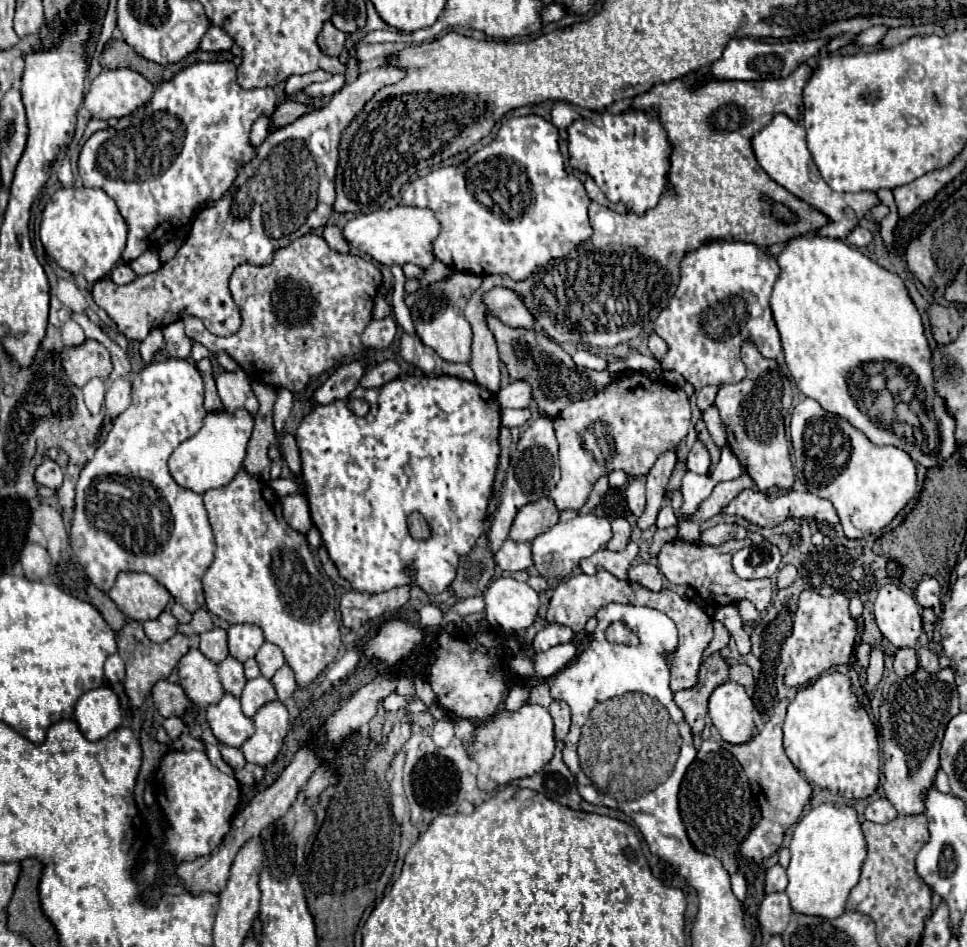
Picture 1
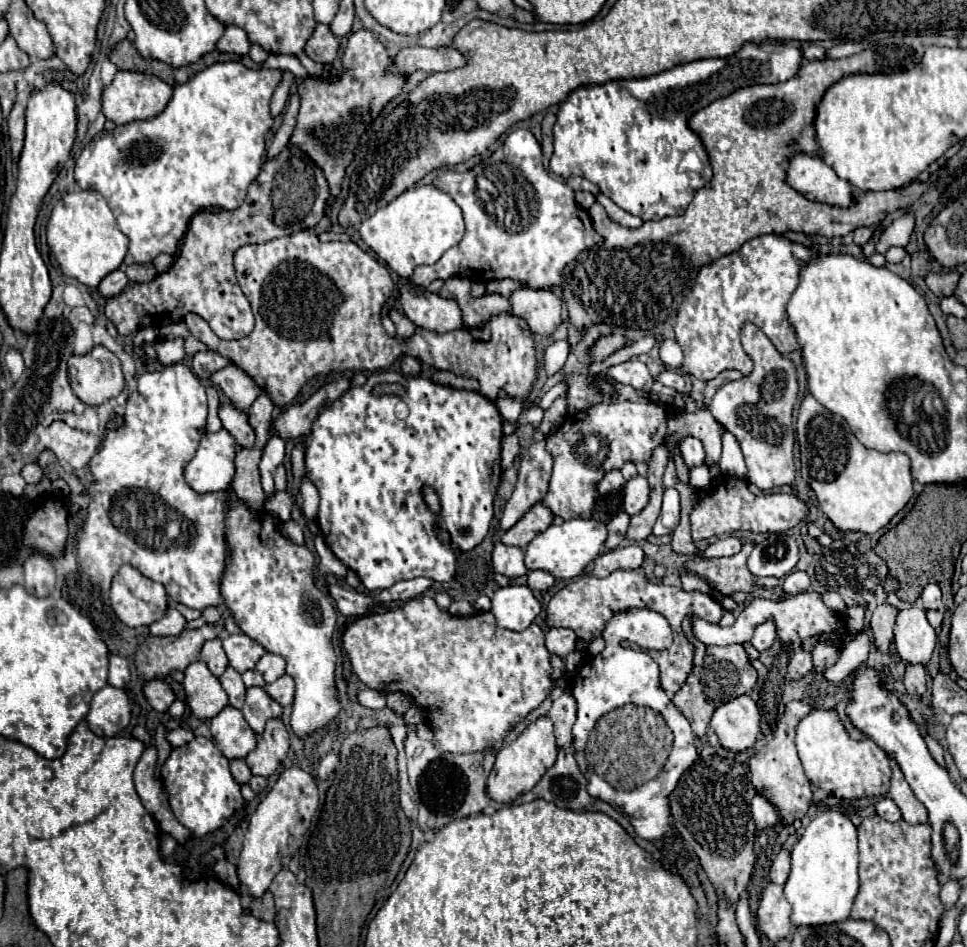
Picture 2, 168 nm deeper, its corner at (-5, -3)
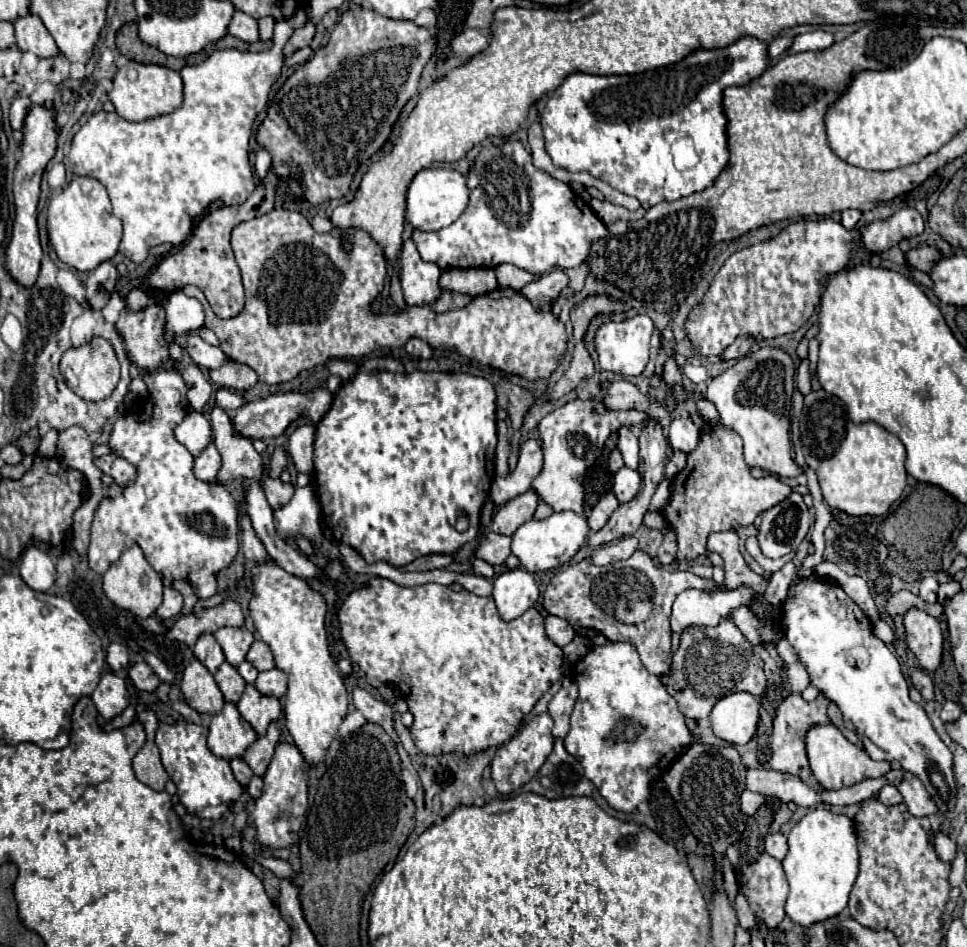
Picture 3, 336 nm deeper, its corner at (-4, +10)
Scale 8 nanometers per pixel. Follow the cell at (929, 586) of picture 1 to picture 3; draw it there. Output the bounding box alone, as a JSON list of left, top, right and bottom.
[920,578,938,602]

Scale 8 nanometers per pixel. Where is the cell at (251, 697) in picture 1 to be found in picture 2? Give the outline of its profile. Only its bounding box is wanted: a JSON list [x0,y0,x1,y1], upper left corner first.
[241,687,283,735]

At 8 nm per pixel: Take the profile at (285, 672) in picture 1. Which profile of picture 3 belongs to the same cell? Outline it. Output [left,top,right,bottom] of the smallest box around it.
[256,668,288,696]

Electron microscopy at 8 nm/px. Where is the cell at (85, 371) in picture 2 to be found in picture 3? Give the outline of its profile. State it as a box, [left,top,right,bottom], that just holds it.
[60,338,120,402]

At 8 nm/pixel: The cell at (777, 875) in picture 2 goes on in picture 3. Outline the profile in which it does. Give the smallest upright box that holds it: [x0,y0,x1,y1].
[766,834,788,862]

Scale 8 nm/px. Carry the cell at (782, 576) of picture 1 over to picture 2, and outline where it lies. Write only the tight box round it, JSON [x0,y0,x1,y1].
[783,571,809,595]

